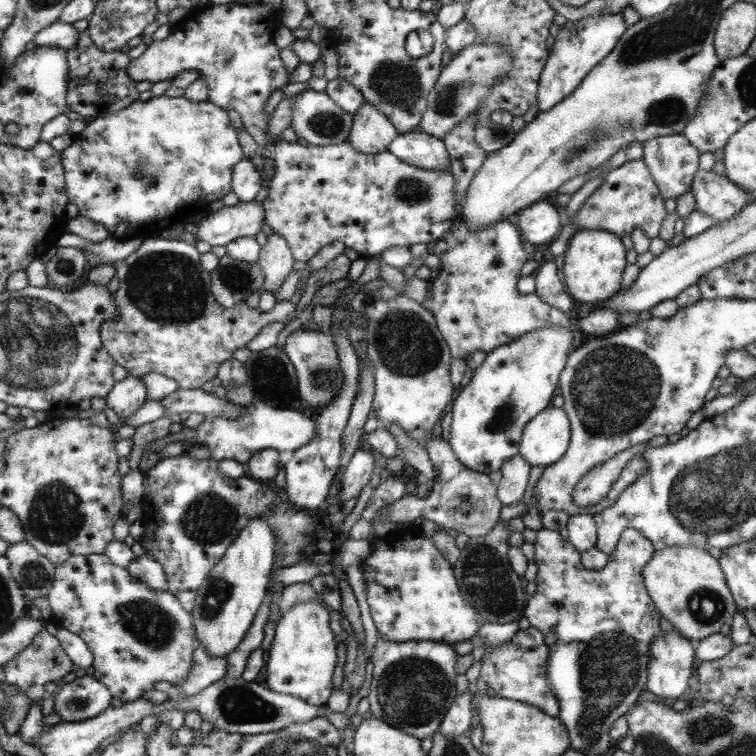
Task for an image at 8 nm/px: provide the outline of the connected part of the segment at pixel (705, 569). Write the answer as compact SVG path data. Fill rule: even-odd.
M693 545L656 550L653 558L645 564L644 579L645 587L662 616L672 623L675 631L689 640L702 641L720 633L724 624L733 623L737 611L736 601L724 578L721 564L708 554L708 550Z

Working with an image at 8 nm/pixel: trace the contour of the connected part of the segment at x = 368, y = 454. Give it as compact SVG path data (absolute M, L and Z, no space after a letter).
M358 449L346 467L341 480L341 487L338 490L336 504L358 498L362 488L369 484L370 476L374 472L374 456L370 450Z

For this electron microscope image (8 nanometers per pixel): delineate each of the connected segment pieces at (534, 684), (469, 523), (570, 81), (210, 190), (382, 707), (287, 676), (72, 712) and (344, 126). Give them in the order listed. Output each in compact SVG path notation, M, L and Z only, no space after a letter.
M530 625L526 630L518 629L514 636L500 644L500 646L488 646L485 648L481 659L481 679L487 684L487 688L494 690L494 696L510 698L518 702L537 705L550 716L559 716L558 698L553 695L548 677L547 660L548 647L543 634Z
M440 434L430 435L424 441L424 448L435 468L433 492L428 498L407 494L388 506L387 517L392 522L416 523L419 519L432 520L438 526L457 530L470 538L486 536L499 523L502 504L497 498L497 487L487 474L468 470L454 454L450 444Z
M622 13L602 14L586 17L582 21L568 21L560 27L555 43L550 49L550 58L546 63L545 71L542 72L541 88L538 91L539 112L551 110L570 96L581 86L586 75L613 51L627 30L622 16Z
M164 94L153 96L147 101L138 100L118 112L112 112L108 116L95 120L89 120L87 128L75 135L75 143L63 152L71 202L79 207L81 216L94 220L94 222L105 224L109 228L112 237L122 240L160 237L161 232L173 227L176 220L180 222L180 218L184 218L184 216L208 211L208 206L212 202L222 200L226 194L230 194L233 191L233 168L242 160L242 148L240 148L240 144L236 140L235 126L230 124L230 120L228 120L229 114L226 114L226 111L226 109L212 104L209 100L197 103L186 100L183 96L167 97Z
M378 635L372 650L374 669L367 696L372 716L420 740L434 735L457 698L455 664L458 657L454 647L445 643L428 640L392 642Z
M318 594L287 610L275 627L275 638L266 662L268 688L288 693L317 707L326 705L332 690L332 672L336 668L336 640L330 630L330 614Z
M93 675L70 678L55 697L54 712L63 718L63 722L84 722L104 714L111 703L110 688Z
M306 89L295 96L295 101L291 106L291 127L297 138L306 140L309 145L330 146L331 144L344 143L348 139L353 126L353 117L345 112L326 93Z

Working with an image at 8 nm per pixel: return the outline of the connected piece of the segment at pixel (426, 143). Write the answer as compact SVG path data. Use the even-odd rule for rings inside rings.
M422 130L398 134L387 150L406 164L416 165L418 168L451 168L445 142Z

